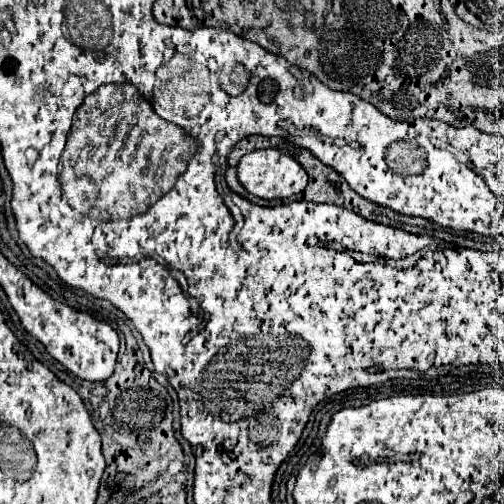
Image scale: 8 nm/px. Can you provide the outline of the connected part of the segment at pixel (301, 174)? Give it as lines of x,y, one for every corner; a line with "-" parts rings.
256,150
240,158
238,180
250,194
272,200
272,198
288,198
292,194
302,192
308,184
308,174
292,156
286,156
278,150

